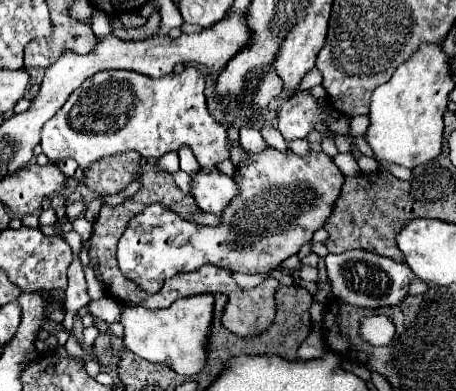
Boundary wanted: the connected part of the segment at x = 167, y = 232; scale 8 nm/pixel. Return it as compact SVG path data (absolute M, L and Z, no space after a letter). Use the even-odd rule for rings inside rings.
M268 147L260 155L250 155L250 159L236 169L234 181L238 183L240 195L238 199L234 199L234 203L230 203L230 209L222 213L222 223L218 227L200 227L196 223L184 221L182 217L174 215L170 209L158 203L146 207L146 211L136 215L132 223L128 223L124 235L118 241L120 271L130 281L138 283L142 289L152 293L158 291L164 285L164 281L174 277L176 273L194 271L206 263L228 267L234 273L270 273L284 259L296 255L300 247L312 239L314 231L318 231L326 223L344 185L344 175L334 165L334 161L322 151L310 151L306 157L298 157L290 151L282 153Z

